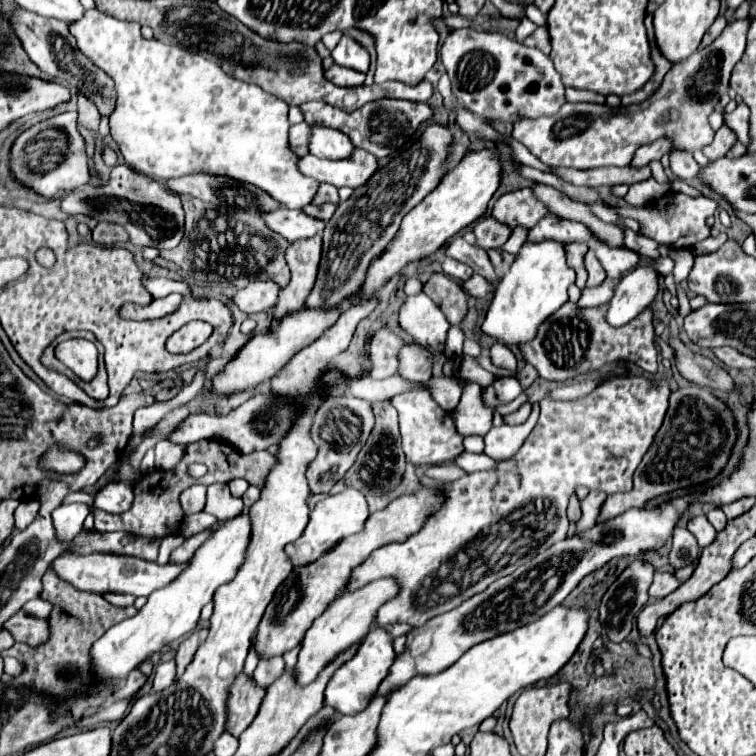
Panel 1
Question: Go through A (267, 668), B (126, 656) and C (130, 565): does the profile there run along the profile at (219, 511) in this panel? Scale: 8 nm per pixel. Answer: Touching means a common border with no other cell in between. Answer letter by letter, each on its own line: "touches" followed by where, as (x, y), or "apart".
A: apart
B: touches (236, 514)
C: apart

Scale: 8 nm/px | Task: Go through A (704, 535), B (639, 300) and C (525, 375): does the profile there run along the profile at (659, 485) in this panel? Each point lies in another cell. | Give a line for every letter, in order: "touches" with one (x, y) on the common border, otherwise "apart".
A: apart
B: apart
C: apart

